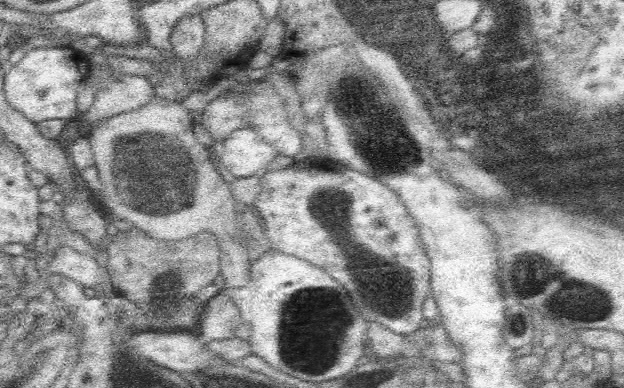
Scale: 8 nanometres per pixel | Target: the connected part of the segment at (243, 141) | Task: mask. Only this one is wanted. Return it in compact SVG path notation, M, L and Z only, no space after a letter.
M252 127L235 132L222 141L223 150L219 156L230 174L236 179L246 178L274 165L277 152Z

